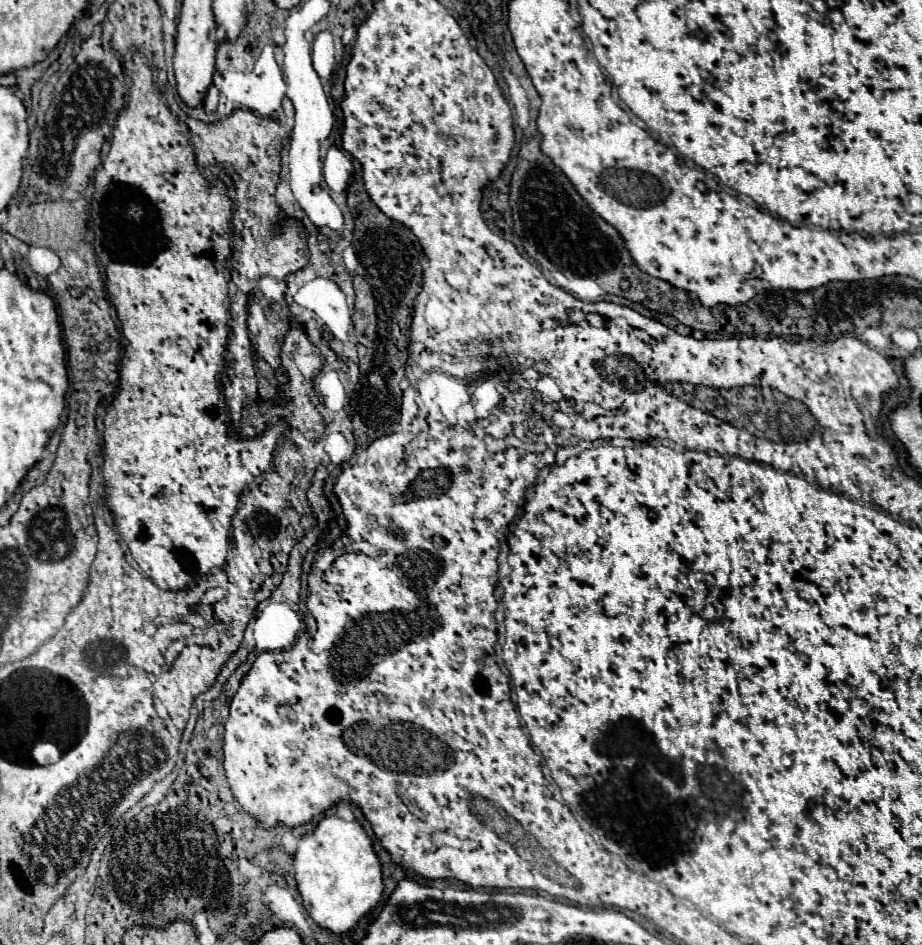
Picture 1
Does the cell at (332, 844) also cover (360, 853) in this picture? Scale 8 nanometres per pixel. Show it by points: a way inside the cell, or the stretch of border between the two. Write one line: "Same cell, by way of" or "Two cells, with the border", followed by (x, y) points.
Same cell, by way of (346, 851)

